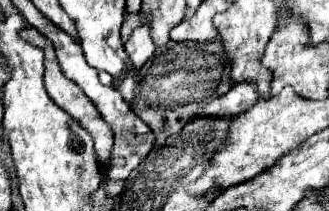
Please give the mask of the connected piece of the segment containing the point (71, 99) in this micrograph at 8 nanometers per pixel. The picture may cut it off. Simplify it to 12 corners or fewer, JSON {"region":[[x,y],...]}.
{"region":[[34,27],[22,39],[46,55],[48,95],[94,139],[100,165],[110,161],[114,133],[94,103],[56,61],[52,41]]}

